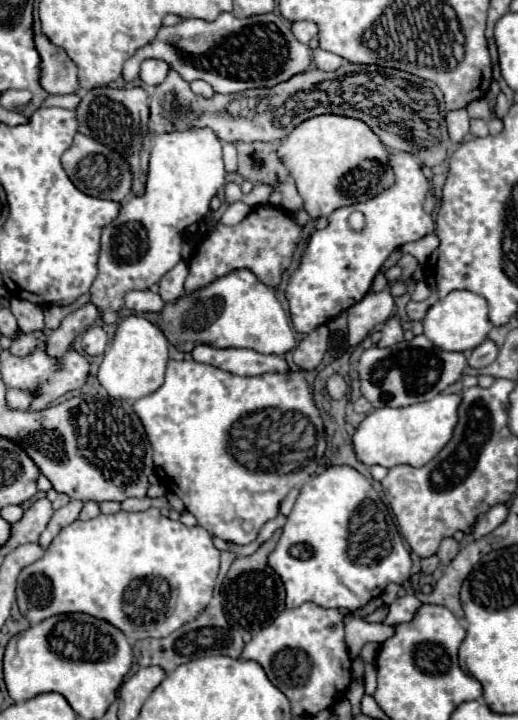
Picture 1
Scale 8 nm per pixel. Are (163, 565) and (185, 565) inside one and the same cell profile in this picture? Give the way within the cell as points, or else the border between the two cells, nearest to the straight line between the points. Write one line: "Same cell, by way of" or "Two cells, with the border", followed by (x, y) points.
Same cell, by way of (181, 561)

